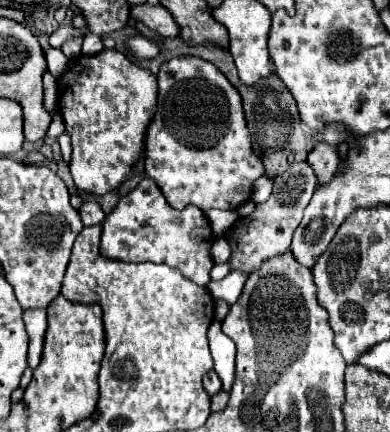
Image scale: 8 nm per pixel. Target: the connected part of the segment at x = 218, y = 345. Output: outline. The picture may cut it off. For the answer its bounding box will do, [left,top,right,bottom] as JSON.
[208,322,234,392]

